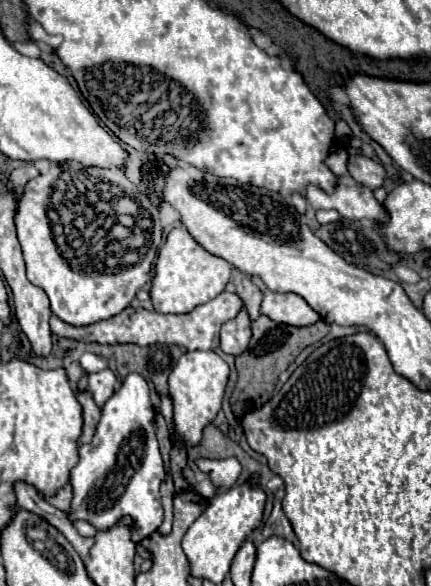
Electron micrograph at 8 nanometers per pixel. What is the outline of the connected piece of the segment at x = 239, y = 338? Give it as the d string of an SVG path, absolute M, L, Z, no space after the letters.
M240 311L236 319L228 321L222 325L222 331L220 331L220 339L222 339L222 351L228 353L228 355L240 355L248 341L250 341L250 319L248 319L248 313L246 311Z

